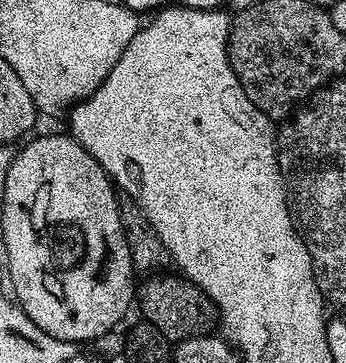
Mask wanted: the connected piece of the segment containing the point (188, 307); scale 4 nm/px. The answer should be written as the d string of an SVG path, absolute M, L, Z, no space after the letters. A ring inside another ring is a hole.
M152 273L147 276L144 284L138 287L138 311L150 325L162 333L173 344L181 343L183 339L198 337L209 334L212 326L217 326L218 312L214 301L198 285L191 283L189 279L179 274L168 275L169 273Z

